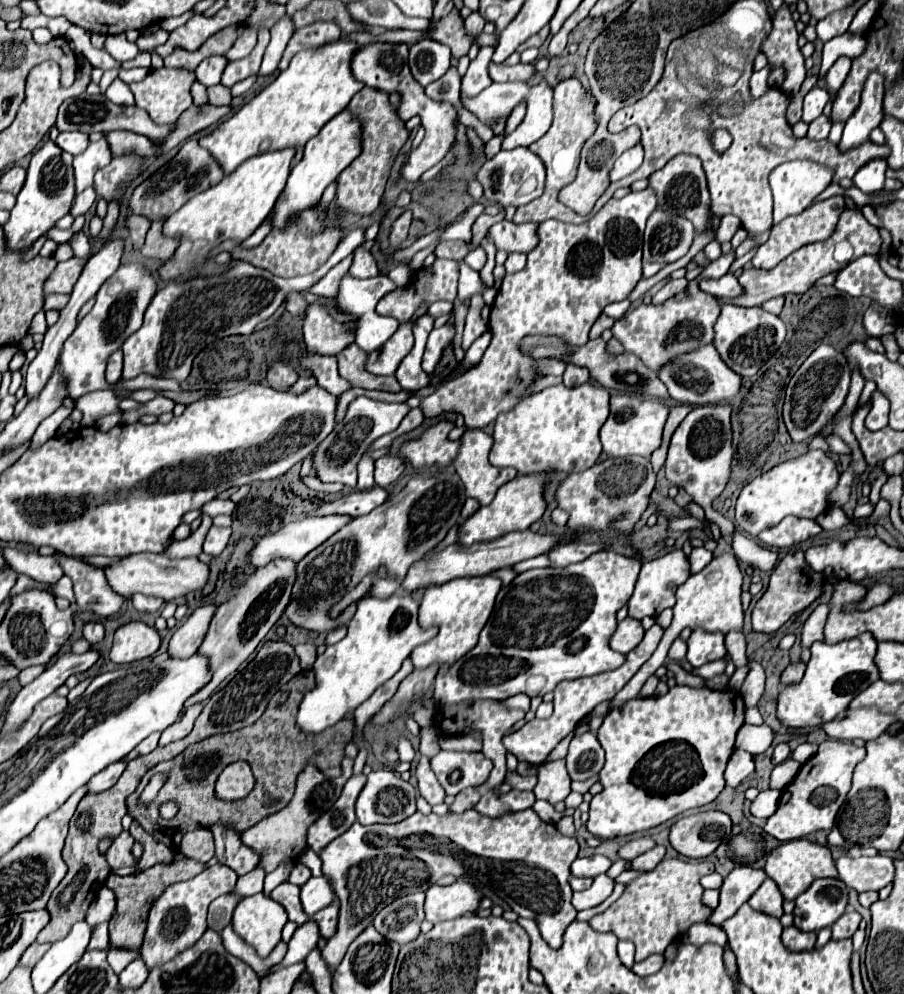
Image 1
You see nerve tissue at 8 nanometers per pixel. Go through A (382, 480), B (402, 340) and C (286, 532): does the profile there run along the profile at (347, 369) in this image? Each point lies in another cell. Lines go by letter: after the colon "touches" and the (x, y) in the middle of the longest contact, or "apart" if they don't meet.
A: apart
B: touches (374, 373)
C: apart

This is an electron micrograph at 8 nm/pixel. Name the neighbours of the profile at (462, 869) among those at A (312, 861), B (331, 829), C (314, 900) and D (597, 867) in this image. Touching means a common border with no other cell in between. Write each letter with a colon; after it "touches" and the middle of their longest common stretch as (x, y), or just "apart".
A: touches (321, 865)
B: touches (337, 837)
C: touches (330, 886)
D: touches (571, 864)

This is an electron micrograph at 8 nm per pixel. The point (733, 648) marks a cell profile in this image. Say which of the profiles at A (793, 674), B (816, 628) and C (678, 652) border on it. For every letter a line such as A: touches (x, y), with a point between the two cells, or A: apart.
A: apart
B: apart
C: apart

